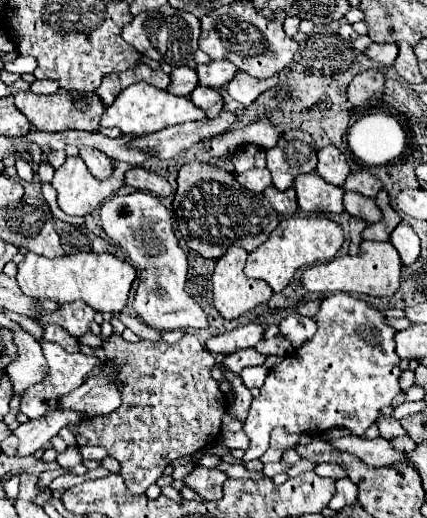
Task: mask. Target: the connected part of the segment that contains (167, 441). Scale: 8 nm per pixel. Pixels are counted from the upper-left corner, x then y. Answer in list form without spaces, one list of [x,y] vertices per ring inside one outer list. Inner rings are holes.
[[[112,333],[110,337],[102,337],[102,349],[106,353],[104,367],[116,373],[114,383],[120,389],[122,405],[108,415],[84,419],[82,423],[70,425],[68,429],[74,433],[76,443],[80,447],[98,445],[104,447],[110,457],[118,459],[122,467],[120,475],[124,477],[126,487],[134,495],[142,495],[152,483],[156,483],[166,465],[184,455],[202,451],[208,443],[216,441],[220,433],[220,419],[226,413],[226,397],[210,375],[216,361],[212,353],[206,351],[204,345],[196,339],[194,333],[186,333],[178,343],[172,345],[166,341],[144,341],[144,339],[140,339],[138,343],[130,343],[120,333]]]

